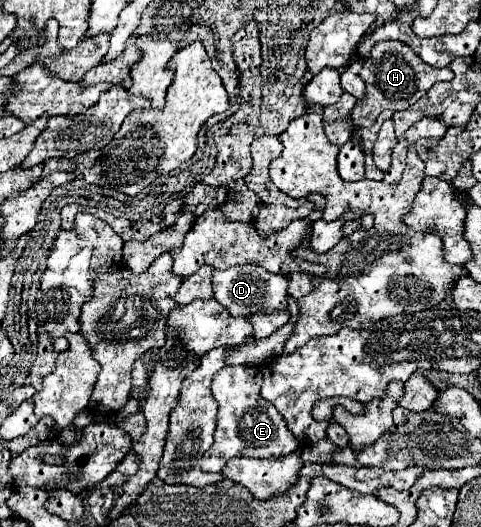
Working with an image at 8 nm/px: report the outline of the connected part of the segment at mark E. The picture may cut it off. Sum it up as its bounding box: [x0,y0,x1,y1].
[201,367,299,473]

